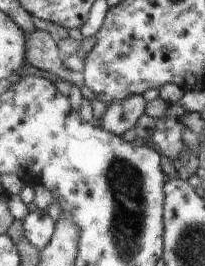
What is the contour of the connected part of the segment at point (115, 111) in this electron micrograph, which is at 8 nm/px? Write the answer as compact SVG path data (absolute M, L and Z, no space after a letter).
M133 95L121 102L112 101L101 117L101 127L112 130L117 136L135 128L138 119L146 113L148 103L142 95Z

